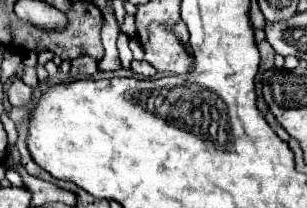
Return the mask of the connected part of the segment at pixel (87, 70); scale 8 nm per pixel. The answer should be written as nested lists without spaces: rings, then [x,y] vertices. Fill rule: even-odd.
[[[80,56],[72,60],[72,68],[70,68],[72,78],[90,78],[96,72],[98,72],[98,60],[94,60],[92,56]]]

